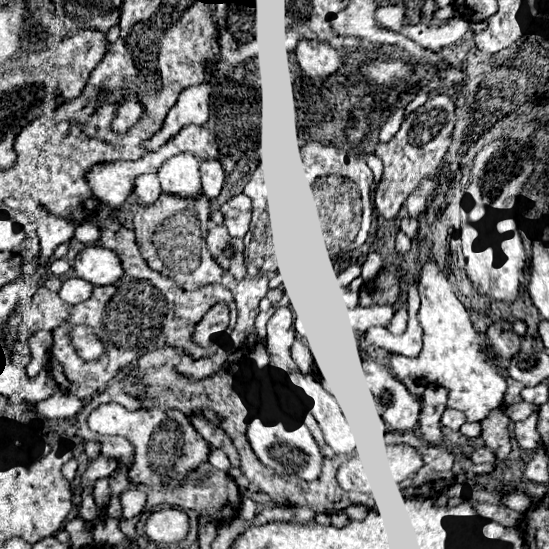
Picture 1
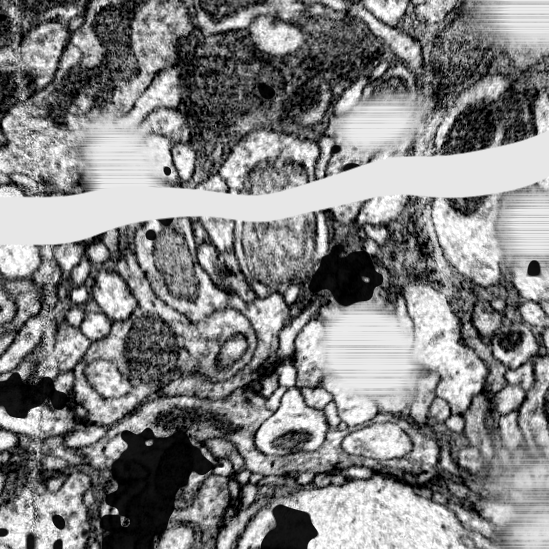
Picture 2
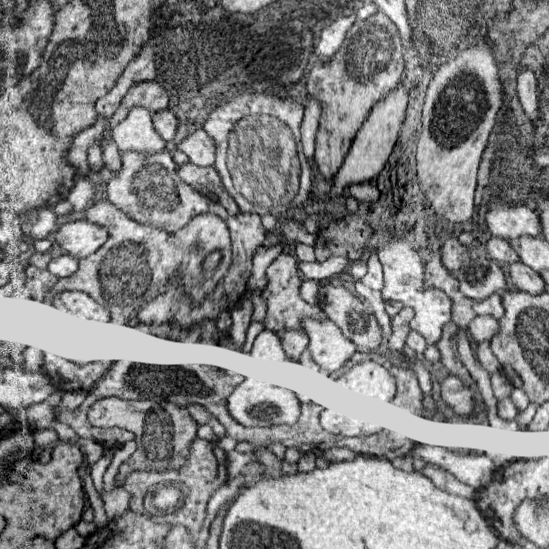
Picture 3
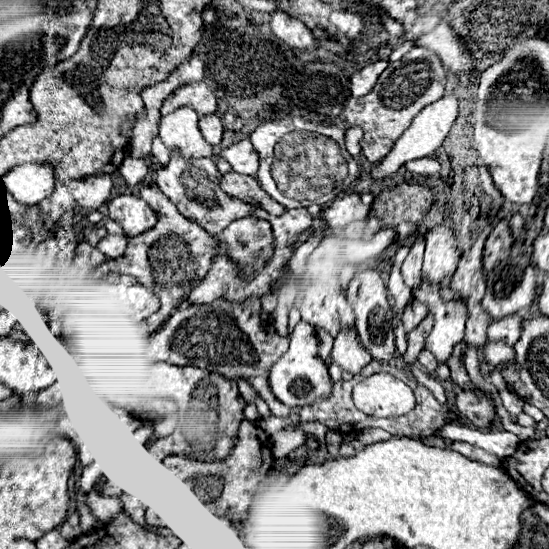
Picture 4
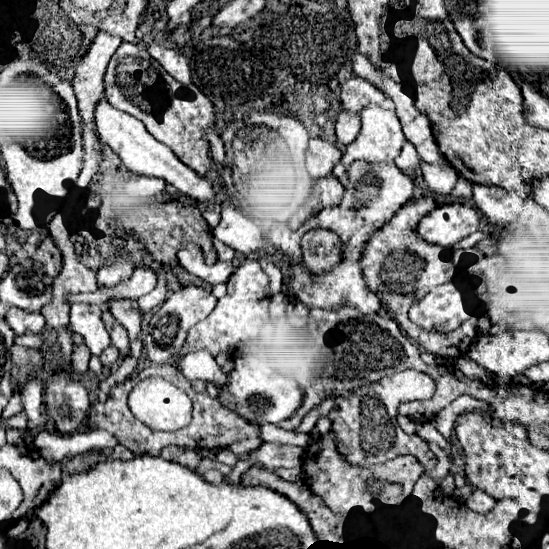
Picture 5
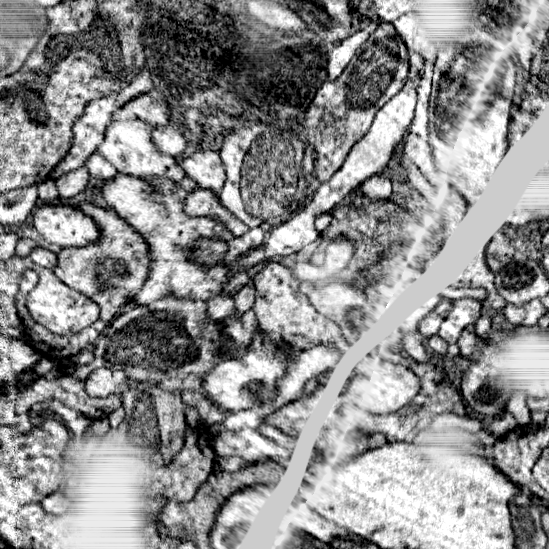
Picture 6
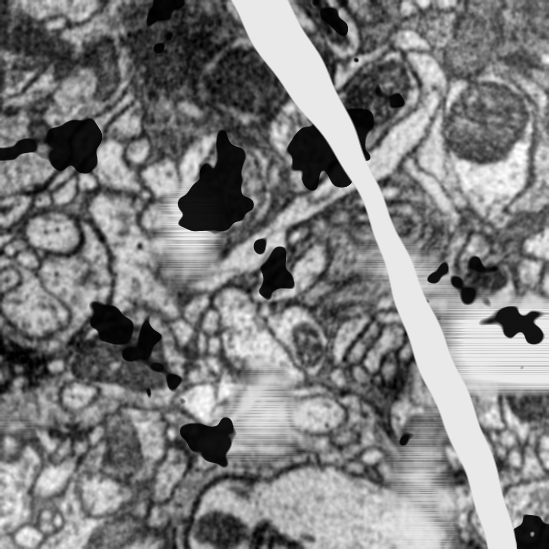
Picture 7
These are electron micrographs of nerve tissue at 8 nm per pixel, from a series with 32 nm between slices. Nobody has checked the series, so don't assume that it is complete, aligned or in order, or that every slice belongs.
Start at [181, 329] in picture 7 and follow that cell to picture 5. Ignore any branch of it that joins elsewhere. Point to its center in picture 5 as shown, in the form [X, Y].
[297, 315]

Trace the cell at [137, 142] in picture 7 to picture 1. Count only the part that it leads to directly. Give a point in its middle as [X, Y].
[212, 176]

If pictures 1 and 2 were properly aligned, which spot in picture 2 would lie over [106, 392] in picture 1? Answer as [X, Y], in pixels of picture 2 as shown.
[124, 423]

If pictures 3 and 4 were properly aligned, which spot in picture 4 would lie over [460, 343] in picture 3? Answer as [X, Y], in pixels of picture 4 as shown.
[470, 365]

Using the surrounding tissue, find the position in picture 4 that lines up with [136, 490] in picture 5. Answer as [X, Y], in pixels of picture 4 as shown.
[423, 471]

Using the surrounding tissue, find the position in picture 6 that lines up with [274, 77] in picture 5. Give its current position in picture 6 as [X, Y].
[241, 83]

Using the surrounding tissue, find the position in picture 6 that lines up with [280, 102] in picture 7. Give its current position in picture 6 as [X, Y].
[315, 90]

